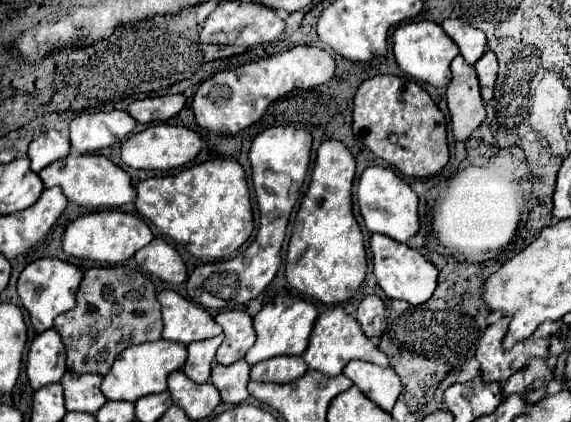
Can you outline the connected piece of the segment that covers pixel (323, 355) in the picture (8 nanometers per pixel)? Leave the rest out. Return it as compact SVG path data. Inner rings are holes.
M339 306L327 308L315 320L315 326L313 326L313 332L311 332L311 338L309 338L309 346L303 354L303 360L307 362L307 366L311 370L319 370L327 376L337 376L339 372L343 372L343 368L351 360L363 360L379 364L379 366L389 366L387 355L379 352L379 348L373 346L373 342L367 336L363 336L363 332L359 328L359 322L353 316L345 314L343 308L339 308Z

